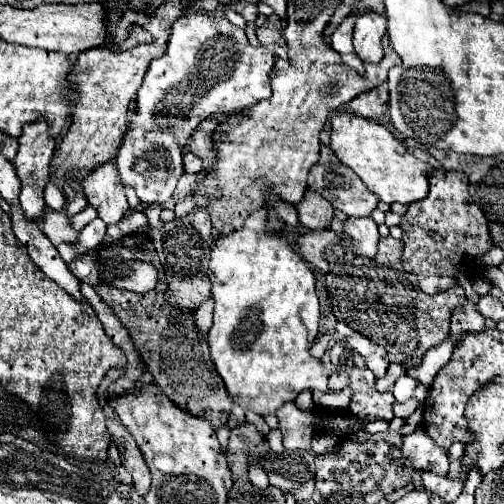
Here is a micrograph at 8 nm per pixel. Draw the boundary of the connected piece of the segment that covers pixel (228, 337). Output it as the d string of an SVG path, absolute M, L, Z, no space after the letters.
M259 209L251 213L243 229L235 229L215 239L209 259L211 295L215 299L213 327L209 329L211 359L217 373L223 377L229 393L239 393L241 407L257 415L275 413L287 401L293 401L303 389L329 391L329 373L321 359L311 357L309 349L319 329L319 299L315 293L315 277L303 257L287 243L285 237L275 235L267 227L269 211Z

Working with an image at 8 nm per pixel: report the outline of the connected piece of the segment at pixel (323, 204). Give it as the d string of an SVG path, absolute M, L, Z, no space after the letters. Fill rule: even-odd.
M307 191L305 199L295 205L301 225L309 229L327 229L333 219L331 203L317 191Z

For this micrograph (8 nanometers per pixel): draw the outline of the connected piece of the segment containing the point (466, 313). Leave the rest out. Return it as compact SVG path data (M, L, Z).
M465 299L461 307L457 307L451 315L451 333L455 335L455 339L459 339L463 333L483 329L485 329L485 317L481 317L477 305L471 299Z

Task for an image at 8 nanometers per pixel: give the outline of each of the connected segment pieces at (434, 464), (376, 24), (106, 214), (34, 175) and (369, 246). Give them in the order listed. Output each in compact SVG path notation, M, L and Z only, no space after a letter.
M419 427L411 435L407 435L403 439L401 451L413 463L415 469L427 469L437 475L445 475L449 471L447 451L433 443L425 427Z
M363 13L357 17L355 33L353 33L353 45L357 55L363 61L377 63L383 59L383 47L381 39L387 33L387 19L379 13Z
M115 161L97 165L87 173L81 185L87 201L97 209L105 223L117 223L129 211L125 187L121 187L123 183Z
M39 119L35 123L27 123L23 125L23 133L19 137L19 151L15 157L15 167L17 167L17 175L21 181L21 207L25 211L25 215L29 219L39 219L41 213L45 211L45 197L43 197L43 189L49 183L51 177L51 159L55 153L55 139L49 135L49 127L45 119Z
M347 217L345 219L345 233L355 241L357 255L373 257L377 253L377 223L371 217Z

